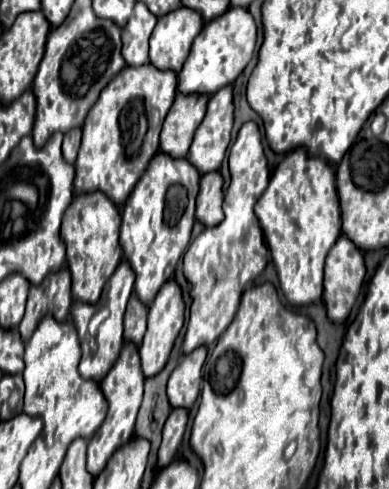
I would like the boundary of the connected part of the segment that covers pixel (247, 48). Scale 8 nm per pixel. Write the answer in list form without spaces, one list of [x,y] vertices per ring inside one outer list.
[[[231,6],[225,14],[207,22],[203,30],[199,32],[199,36],[195,38],[191,52],[183,64],[183,70],[177,74],[179,78],[177,90],[185,94],[197,92],[197,94],[211,96],[215,94],[215,90],[227,84],[233,84],[235,78],[243,72],[247,62],[251,60],[255,42],[257,42],[257,26],[255,26],[253,16],[249,14],[247,8]]]

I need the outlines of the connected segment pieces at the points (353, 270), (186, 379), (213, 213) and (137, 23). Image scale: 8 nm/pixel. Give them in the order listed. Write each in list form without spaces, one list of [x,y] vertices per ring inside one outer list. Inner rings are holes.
[[[341,234],[337,238],[337,242],[333,244],[333,248],[329,250],[329,254],[327,254],[327,260],[325,260],[325,278],[323,278],[323,286],[325,286],[323,302],[325,302],[327,314],[329,314],[329,318],[333,322],[343,322],[349,316],[349,312],[351,312],[355,300],[357,300],[357,294],[361,290],[363,278],[365,278],[363,254],[361,254],[361,250],[345,234]]]
[[[199,346],[191,354],[185,354],[179,366],[171,372],[167,382],[167,396],[171,406],[191,408],[201,390],[201,368],[207,356],[207,348]]]
[[[207,172],[201,176],[201,190],[197,196],[195,218],[205,226],[215,226],[223,220],[223,176],[221,172]]]
[[[143,2],[135,4],[133,18],[123,26],[123,58],[129,66],[141,66],[149,62],[149,36],[155,28],[157,16],[147,10]]]

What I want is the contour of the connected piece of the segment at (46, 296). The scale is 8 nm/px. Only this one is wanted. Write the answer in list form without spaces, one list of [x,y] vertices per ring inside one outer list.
[[[60,270],[49,274],[47,278],[41,282],[38,286],[32,285],[29,288],[29,298],[27,298],[27,310],[25,310],[25,316],[19,324],[19,332],[21,332],[21,338],[27,340],[31,338],[35,326],[39,324],[39,320],[47,314],[51,314],[57,321],[63,322],[66,320],[69,309],[72,302],[69,302],[71,296],[71,275],[69,270]]]

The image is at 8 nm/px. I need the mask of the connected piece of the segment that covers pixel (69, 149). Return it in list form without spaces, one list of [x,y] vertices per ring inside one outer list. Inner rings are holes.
[[[71,128],[69,132],[65,132],[65,140],[63,140],[63,158],[73,164],[77,158],[77,150],[81,144],[81,128]]]

